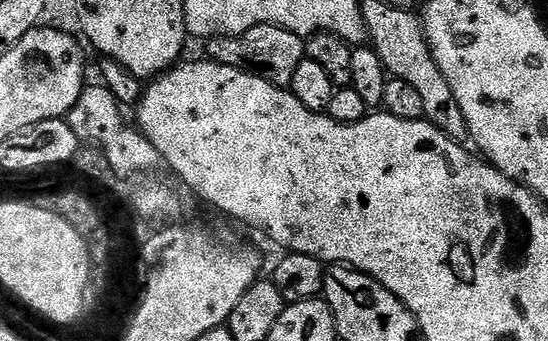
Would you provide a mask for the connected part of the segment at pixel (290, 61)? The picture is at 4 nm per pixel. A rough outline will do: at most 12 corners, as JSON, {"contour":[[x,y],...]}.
{"contour":[[278,25],[210,37],[204,56],[292,86],[306,38]]}

